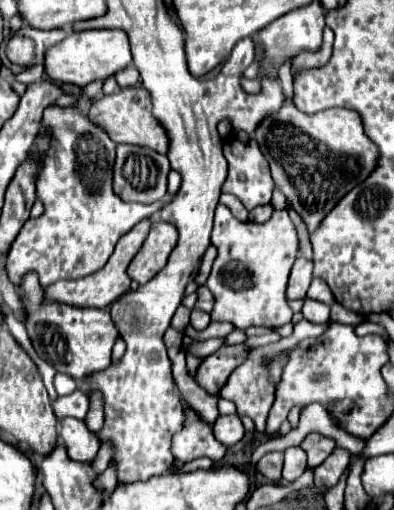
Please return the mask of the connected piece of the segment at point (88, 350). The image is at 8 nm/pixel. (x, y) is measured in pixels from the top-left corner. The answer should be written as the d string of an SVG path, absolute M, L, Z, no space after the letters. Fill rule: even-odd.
M26 275L22 283L22 299L26 297L26 309L28 309L28 319L26 319L26 329L28 335L34 343L36 353L48 361L56 371L70 375L72 379L80 381L88 373L94 371L104 371L112 363L112 347L118 337L118 331L114 323L110 321L108 311L100 309L76 309L76 307L64 307L64 305L40 305L44 289L40 287L36 275Z

